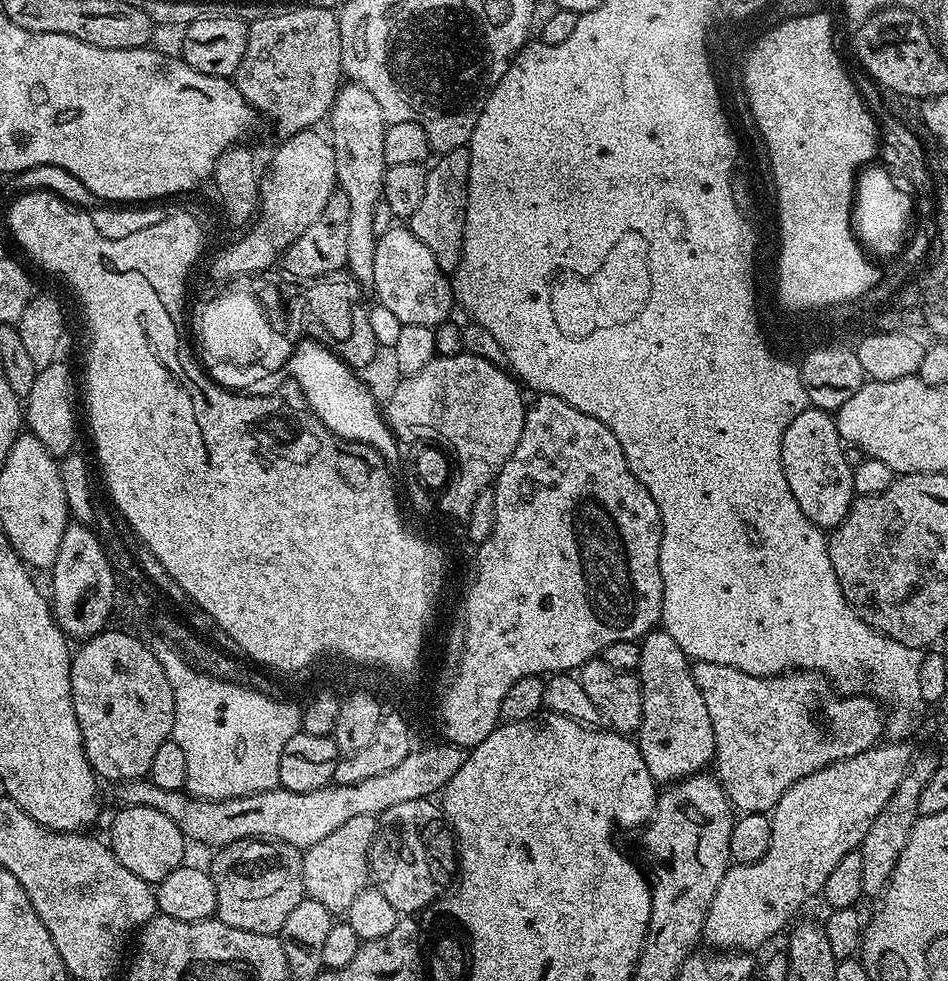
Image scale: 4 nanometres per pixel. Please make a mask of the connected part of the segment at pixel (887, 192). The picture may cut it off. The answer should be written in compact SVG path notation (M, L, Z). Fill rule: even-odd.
M865 166L856 178L854 231L857 240L873 257L896 256L914 228L914 200L907 187L896 185L897 177L884 166Z

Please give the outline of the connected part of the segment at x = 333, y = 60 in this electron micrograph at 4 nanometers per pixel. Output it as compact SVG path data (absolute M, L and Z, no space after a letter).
M309 3L305 8L288 8L285 12L276 12L276 10L269 11L268 15L251 21L248 24L248 41L246 42L246 54L242 54L242 62L238 62L238 70L234 77L234 83L238 91L242 94L245 100L252 109L257 113L260 112L266 119L272 123L274 131L280 135L280 138L287 138L298 134L299 132L306 132L317 127L316 123L323 121L328 113L332 111L332 103L338 94L340 85L342 83L342 69L340 63L342 62L342 38L340 37L340 17L331 8L319 8Z

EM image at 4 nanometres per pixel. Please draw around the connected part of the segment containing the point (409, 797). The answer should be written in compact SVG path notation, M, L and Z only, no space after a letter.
M440 742L437 748L420 748L409 752L394 770L386 774L374 774L366 782L357 784L334 784L327 788L295 792L285 788L271 788L265 792L252 792L248 796L230 796L226 800L206 800L187 791L158 790L147 778L126 780L115 785L117 805L150 806L158 810L182 830L185 841L197 840L200 844L223 846L239 840L281 840L301 850L322 842L326 834L338 830L342 822L358 818L358 814L376 816L398 802L426 800L436 795L444 785L458 774L466 755L465 749L455 744Z

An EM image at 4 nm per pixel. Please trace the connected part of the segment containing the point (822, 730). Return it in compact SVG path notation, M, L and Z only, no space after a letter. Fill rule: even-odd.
M698 660L692 664L692 673L698 682L698 690L702 690L702 702L706 702L710 714L710 726L714 726L715 775L733 809L740 814L771 813L778 798L782 798L794 782L806 778L806 774L814 774L814 770L822 770L834 762L848 760L877 747L886 732L886 716L877 701L867 694L841 695L832 687L828 677L818 672L797 670L783 676L755 676L734 670L734 666Z

